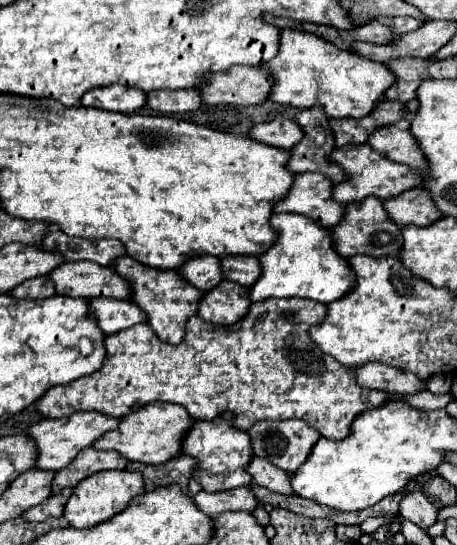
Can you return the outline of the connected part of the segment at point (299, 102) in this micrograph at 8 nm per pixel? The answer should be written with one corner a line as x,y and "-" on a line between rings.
291,28
281,30
277,56
259,68
269,72
273,78
273,88
267,96
271,102
295,108
311,108
319,104
331,118
367,116
375,104
383,100
385,90
395,82
395,76
385,68
385,64
367,60
351,50
341,50
315,34

